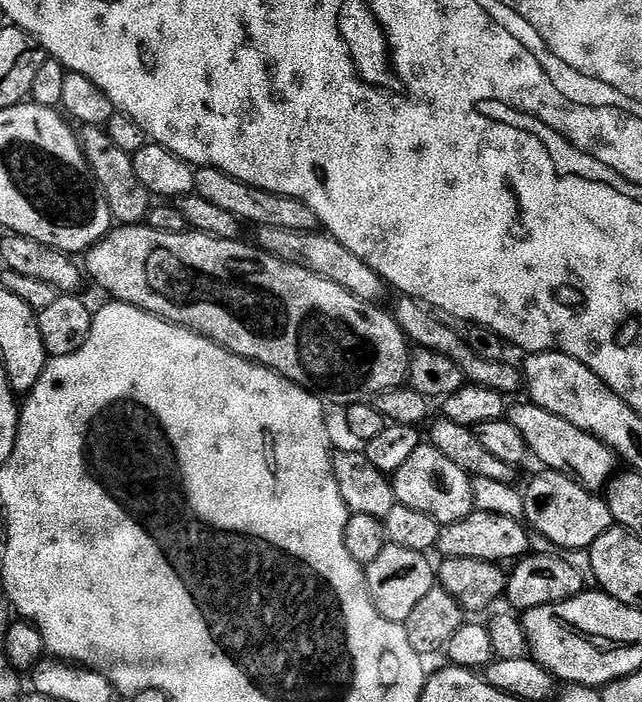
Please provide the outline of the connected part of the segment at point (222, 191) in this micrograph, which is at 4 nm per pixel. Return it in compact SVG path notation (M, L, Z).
M197 167L195 173L195 195L206 198L206 202L214 202L214 206L219 206L221 210L226 210L226 214L234 214L236 219L245 225L259 226L269 224L270 226L289 228L299 232L317 231L318 221L316 215L310 210L310 206L306 206L306 202L302 202L298 198L279 196L273 192L255 188L217 168Z

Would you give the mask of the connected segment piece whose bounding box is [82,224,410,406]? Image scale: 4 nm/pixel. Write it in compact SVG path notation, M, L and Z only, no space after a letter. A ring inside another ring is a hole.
M125 224L113 227L112 231L107 232L93 248L89 248L83 257L82 264L86 269L87 279L89 276L102 291L109 292L112 295L109 297L113 301L132 304L135 308L141 308L143 312L149 312L152 316L160 316L172 324L189 328L192 332L219 344L223 351L233 352L244 360L251 360L254 364L260 364L264 368L274 370L279 376L293 380L297 386L307 388L309 392L317 394L333 392L332 400L334 403L340 404L339 406L372 402L384 392L405 387L410 376L410 341L404 331L396 325L395 315L391 311L383 312L382 309L376 308L380 306L375 303L359 300L357 296L350 294L342 286L330 282L310 270L299 268L296 264L282 262L270 254L257 250L251 243L240 243L239 239L219 240L216 236L207 236L204 232L189 230L182 234L162 234L162 230L154 230L144 224Z

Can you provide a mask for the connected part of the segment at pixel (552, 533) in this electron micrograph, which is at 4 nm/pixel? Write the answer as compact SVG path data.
M541 471L541 476L536 476L528 484L528 489L523 489L524 514L523 519L527 527L537 536L545 536L557 548L575 548L577 550L591 549L592 543L602 534L613 527L614 521L608 509L607 499L595 492L587 492L581 484L575 484L570 476L560 472Z

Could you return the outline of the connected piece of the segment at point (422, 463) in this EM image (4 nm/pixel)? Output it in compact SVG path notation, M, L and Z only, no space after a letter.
M431 442L421 443L410 459L396 472L391 473L392 489L396 495L397 504L410 506L410 510L419 510L422 514L430 514L434 522L442 526L462 522L474 511L472 506L473 477L462 470L462 466L454 466L442 450L438 450Z

